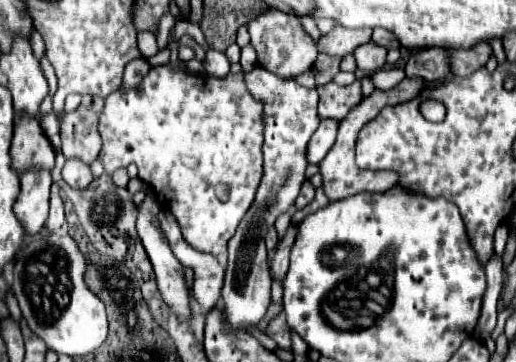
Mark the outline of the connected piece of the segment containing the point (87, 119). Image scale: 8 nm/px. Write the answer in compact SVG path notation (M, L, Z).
M82 96L80 106L74 112L68 112L60 120L60 138L62 152L66 158L78 156L92 164L92 160L100 154L100 132L98 132L98 116L104 108L104 98L100 96Z

